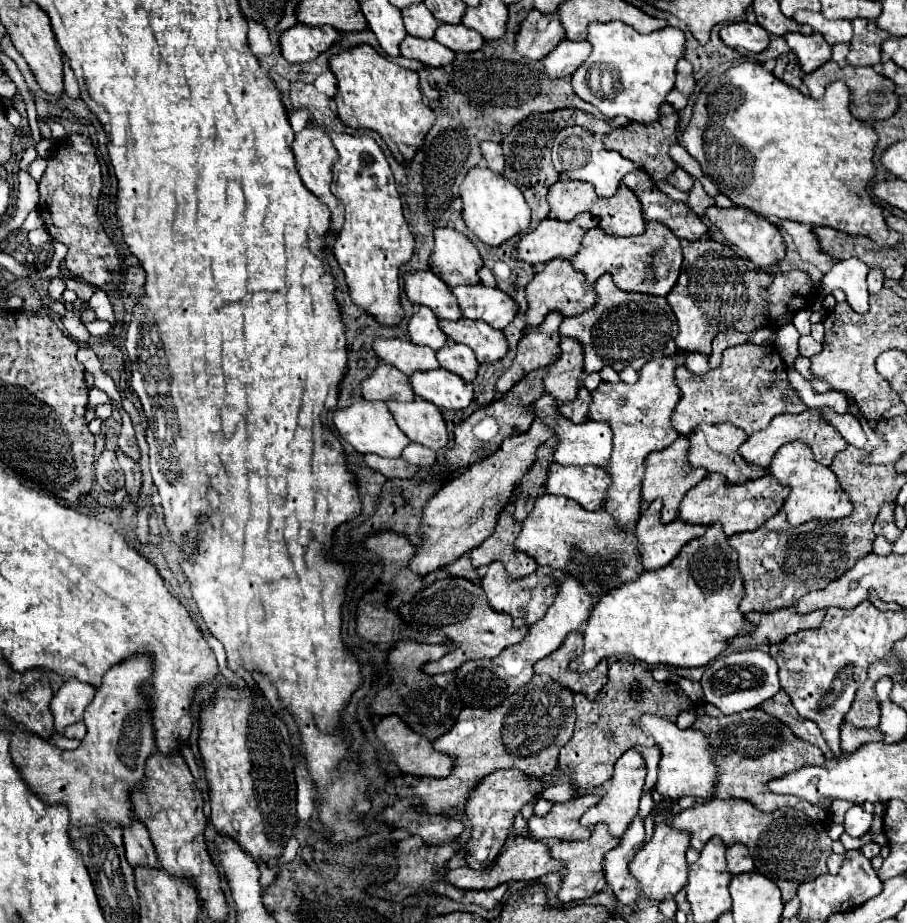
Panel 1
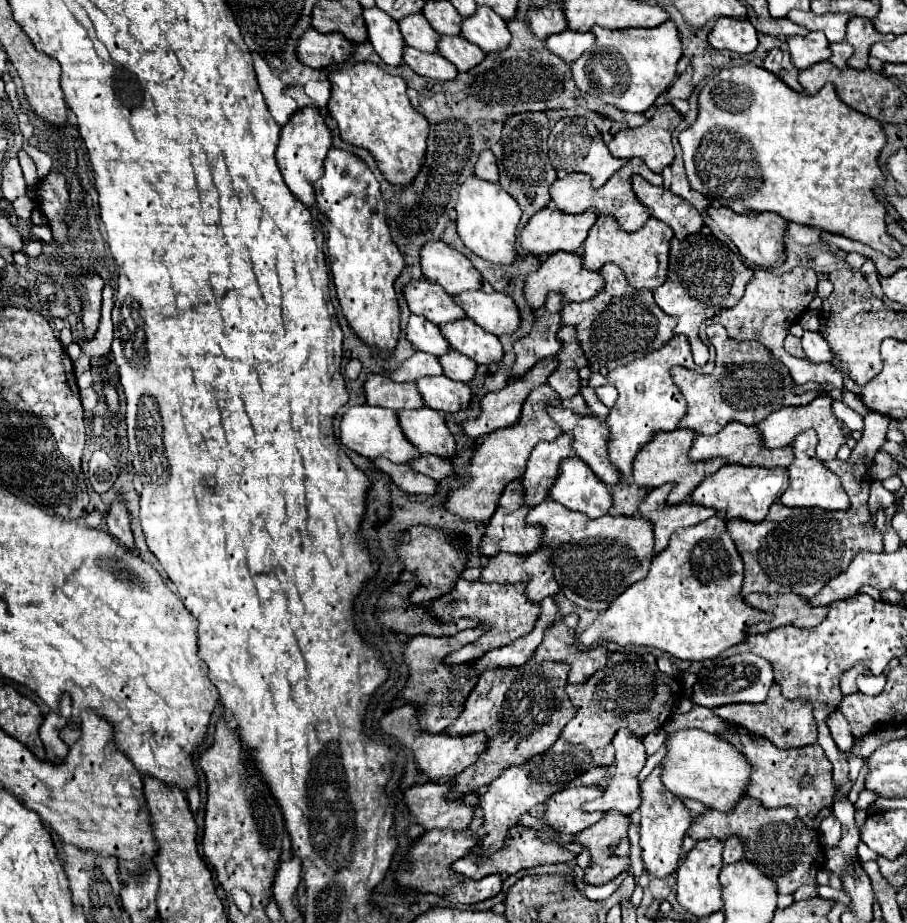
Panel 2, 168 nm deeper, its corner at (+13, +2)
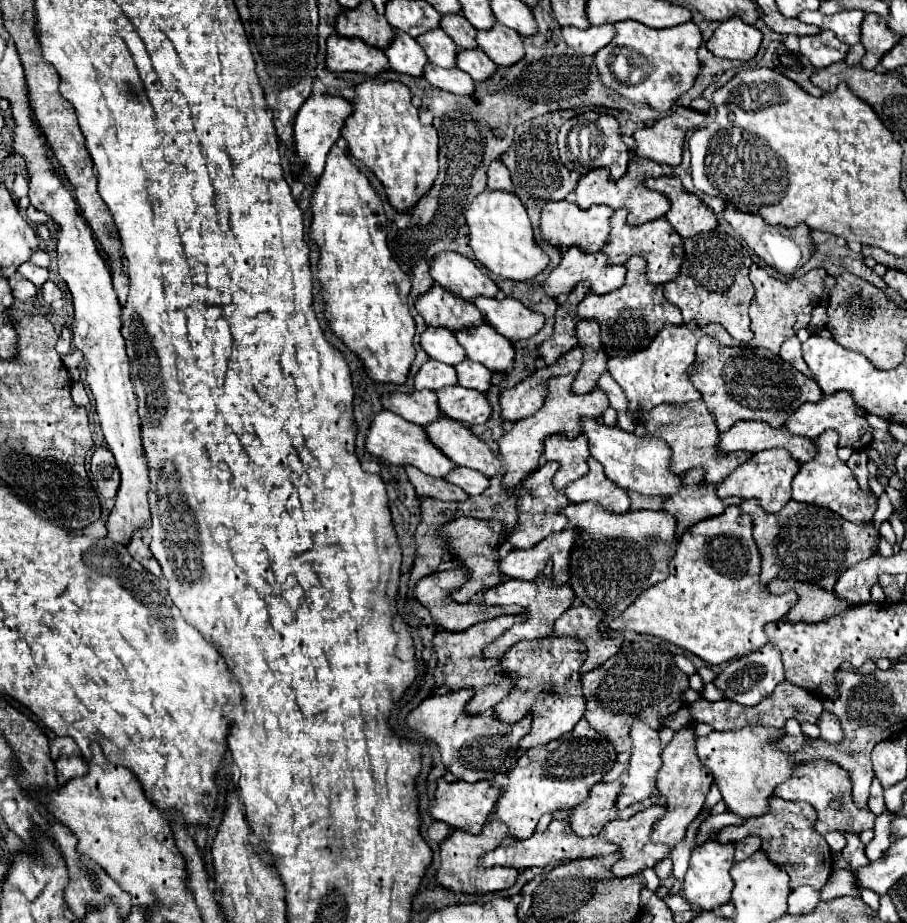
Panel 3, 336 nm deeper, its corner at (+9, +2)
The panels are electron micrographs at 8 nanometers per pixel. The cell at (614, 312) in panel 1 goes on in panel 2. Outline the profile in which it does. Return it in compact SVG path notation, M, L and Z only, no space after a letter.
M613 263L603 265L599 273L605 281L605 289L601 293L583 303L567 303L561 309L561 325L577 329L577 339L589 365L597 363L603 367L613 361L613 369L617 369L661 349L671 341L675 319L657 307L649 289L629 287L627 281L623 281L623 271L619 271Z

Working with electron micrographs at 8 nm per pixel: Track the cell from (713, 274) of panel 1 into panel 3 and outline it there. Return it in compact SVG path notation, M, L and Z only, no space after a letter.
M705 231L685 239L685 257L681 275L663 287L669 303L677 305L683 321L697 321L699 325L717 323L719 319L735 319L735 339L749 341L749 305L753 303L755 289L749 281L751 257L743 243L721 231Z

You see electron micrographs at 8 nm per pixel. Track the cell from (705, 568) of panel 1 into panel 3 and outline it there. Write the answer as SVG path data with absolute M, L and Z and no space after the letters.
M735 505L727 507L727 511L723 515L717 515L715 519L705 519L703 523L689 527L681 537L669 571L671 573L665 581L643 591L643 595L639 595L639 599L631 607L627 607L609 623L609 627L617 631L631 629L637 633L661 637L681 649L691 651L709 665L729 663L767 645L769 637L765 633L765 625L769 621L783 619L783 615L787 615L787 611L799 601L795 591L773 595L765 585L761 585L761 555L753 541L753 521L749 513L743 513Z

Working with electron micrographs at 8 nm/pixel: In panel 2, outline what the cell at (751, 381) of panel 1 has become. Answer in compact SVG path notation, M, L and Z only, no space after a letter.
M709 325L707 335L711 335L717 349L717 365L711 375L703 375L685 367L671 369L671 379L687 401L687 413L681 417L677 429L683 427L695 433L713 435L721 431L725 423L739 421L743 425L755 425L761 423L771 411L789 405L807 405L817 397L817 393L791 393L791 375L787 367L761 343L731 339L723 325Z

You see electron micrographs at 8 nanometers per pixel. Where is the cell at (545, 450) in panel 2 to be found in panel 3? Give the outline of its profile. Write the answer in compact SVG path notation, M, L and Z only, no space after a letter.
M551 435L545 441L545 457L559 461L559 471L555 473L555 487L565 489L571 481L583 477L589 467L589 449L587 449L587 437L577 435L575 439L567 439L565 435Z

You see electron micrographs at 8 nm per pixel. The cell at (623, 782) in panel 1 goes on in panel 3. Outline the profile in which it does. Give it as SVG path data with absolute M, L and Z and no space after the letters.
M635 721L631 729L633 749L625 787L619 795L617 807L625 809L633 803L641 803L657 791L655 777L661 769L661 741L659 731L653 731L647 723Z

